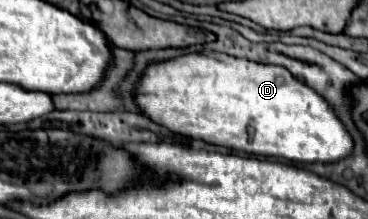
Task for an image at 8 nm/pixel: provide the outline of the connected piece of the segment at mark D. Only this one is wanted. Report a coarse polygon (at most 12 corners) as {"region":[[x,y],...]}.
{"region":[[150,63],[136,105],[172,133],[336,161],[352,139],[288,69]]}

